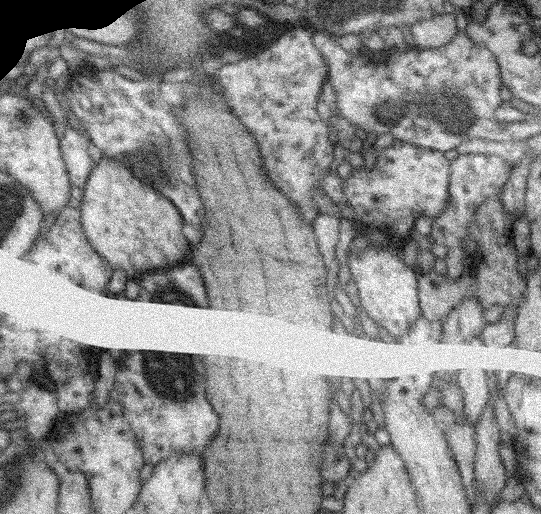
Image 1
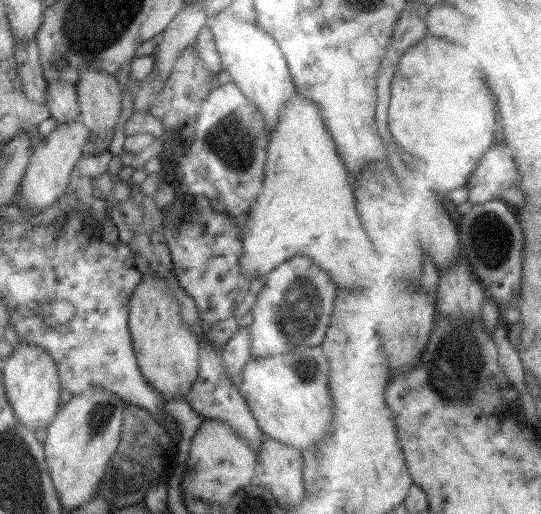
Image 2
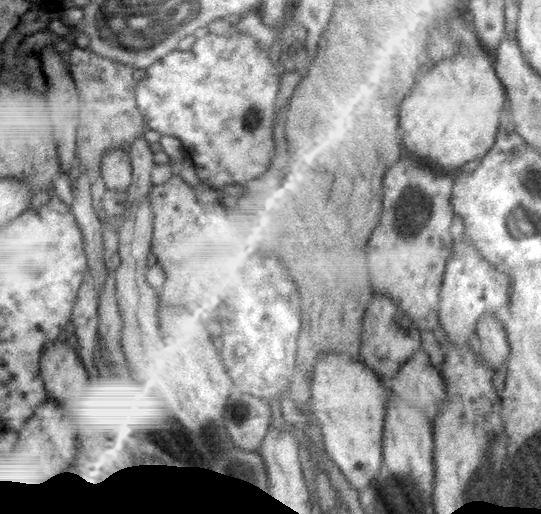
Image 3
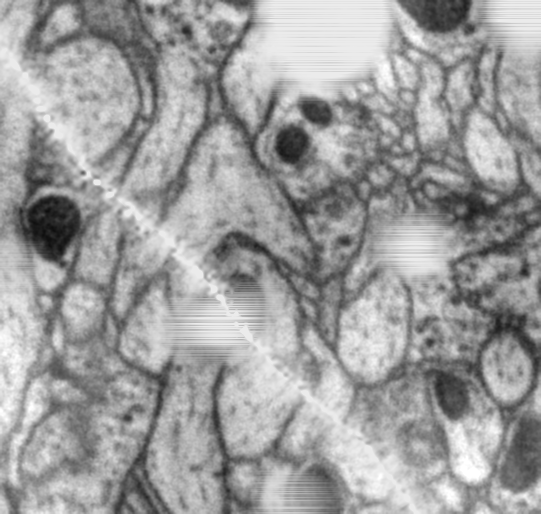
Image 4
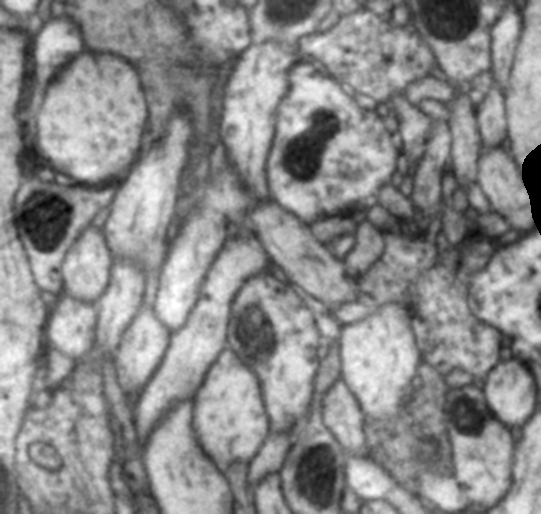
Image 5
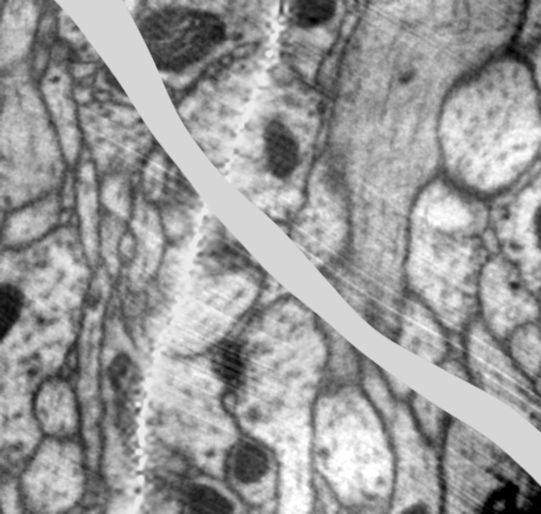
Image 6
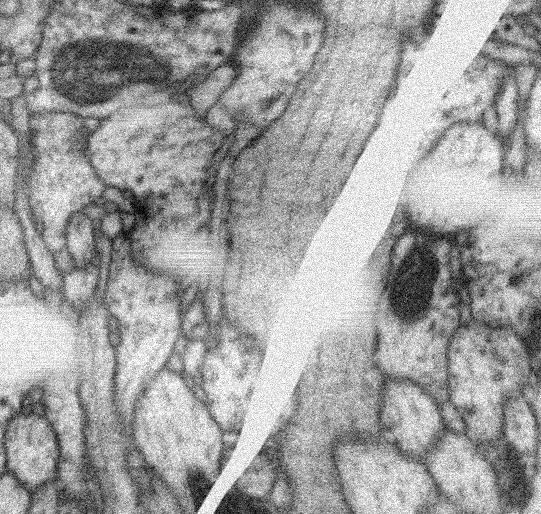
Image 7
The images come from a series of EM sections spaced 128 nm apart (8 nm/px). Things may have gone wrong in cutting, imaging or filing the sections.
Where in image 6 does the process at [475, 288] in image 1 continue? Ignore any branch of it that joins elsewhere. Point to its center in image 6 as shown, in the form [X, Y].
[119, 136]

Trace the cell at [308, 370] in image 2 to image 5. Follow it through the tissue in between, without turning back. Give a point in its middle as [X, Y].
[230, 419]

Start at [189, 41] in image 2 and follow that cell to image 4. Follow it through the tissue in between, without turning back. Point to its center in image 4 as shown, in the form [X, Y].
[382, 77]

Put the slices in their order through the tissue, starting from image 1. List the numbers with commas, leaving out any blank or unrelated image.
1, 7, 3, 6, 5, 4, 2

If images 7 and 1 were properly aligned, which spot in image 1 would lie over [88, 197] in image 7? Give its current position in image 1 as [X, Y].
[461, 235]

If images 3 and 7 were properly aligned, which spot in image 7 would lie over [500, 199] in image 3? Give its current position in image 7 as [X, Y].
[497, 248]

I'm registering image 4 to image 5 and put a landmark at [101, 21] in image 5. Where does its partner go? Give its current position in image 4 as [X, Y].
[94, 14]

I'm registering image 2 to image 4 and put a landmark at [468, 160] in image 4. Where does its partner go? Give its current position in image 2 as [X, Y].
[64, 195]

